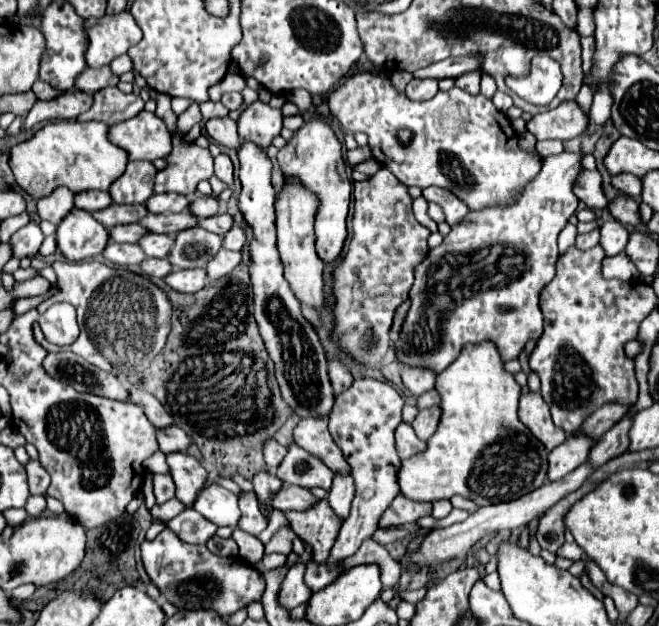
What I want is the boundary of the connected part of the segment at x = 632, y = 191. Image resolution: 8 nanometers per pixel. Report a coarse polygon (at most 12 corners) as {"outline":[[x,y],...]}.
{"outline":[[632,174],[612,176],[612,186],[630,198],[638,198],[642,182]]}

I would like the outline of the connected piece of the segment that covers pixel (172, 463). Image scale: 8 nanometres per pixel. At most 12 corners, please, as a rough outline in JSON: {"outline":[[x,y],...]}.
{"outline":[[166,454],[176,498],[192,506],[208,472],[186,454]]}

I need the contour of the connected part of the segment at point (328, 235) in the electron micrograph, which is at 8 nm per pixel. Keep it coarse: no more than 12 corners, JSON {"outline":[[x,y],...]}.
{"outline":[[312,118],[278,164],[320,196],[316,252],[332,262],[352,196],[338,136]]}

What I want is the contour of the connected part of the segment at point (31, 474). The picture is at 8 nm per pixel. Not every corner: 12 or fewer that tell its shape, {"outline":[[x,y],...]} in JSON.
{"outline":[[38,460],[26,464],[30,494],[46,494],[48,472]]}

